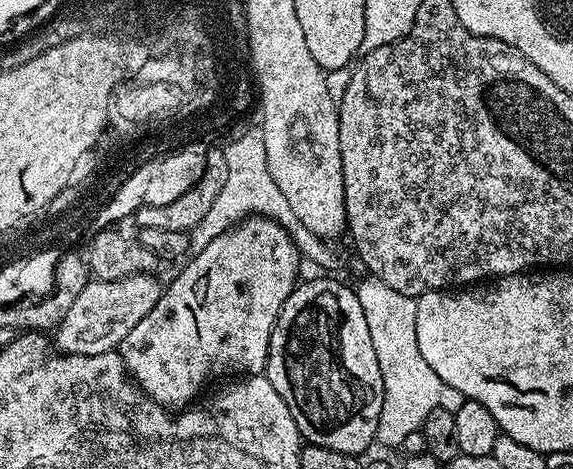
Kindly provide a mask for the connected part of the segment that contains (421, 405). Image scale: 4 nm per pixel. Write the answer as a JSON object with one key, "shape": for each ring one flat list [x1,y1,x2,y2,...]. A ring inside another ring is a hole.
{"shape":[[366,277,354,288,356,297,361,301,361,309,365,309,365,322,369,324,369,337,373,340,373,353,377,353,377,365,381,365,381,381,383,382,383,404,381,417,377,425,376,440,387,447,401,448,402,442,413,430,422,428,425,417,433,413,433,409,461,409,464,398,453,385,445,385,441,377,429,366,429,361,421,357,421,349,417,349,417,305,415,299,405,293,397,293,397,289,389,289,379,279]]}

